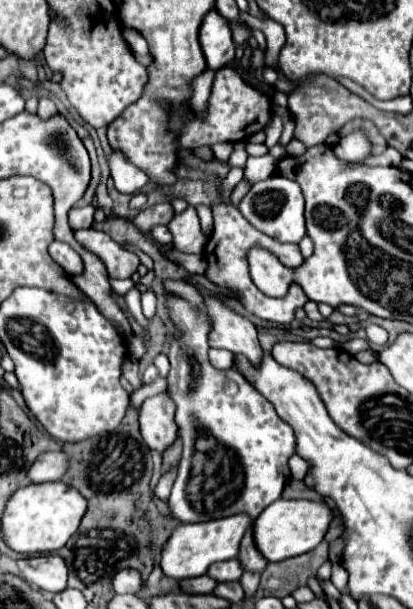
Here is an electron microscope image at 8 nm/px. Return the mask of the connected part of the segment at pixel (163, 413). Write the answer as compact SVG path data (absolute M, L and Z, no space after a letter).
M165 393L145 399L139 411L139 423L141 423L141 435L151 451L165 453L165 449L175 443L177 429L173 415L175 415L175 403Z

